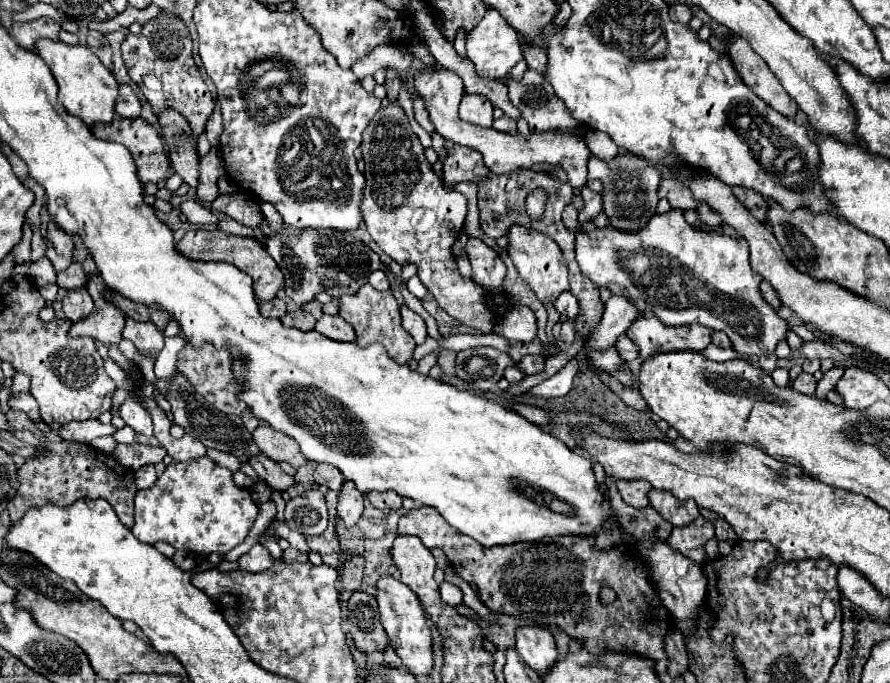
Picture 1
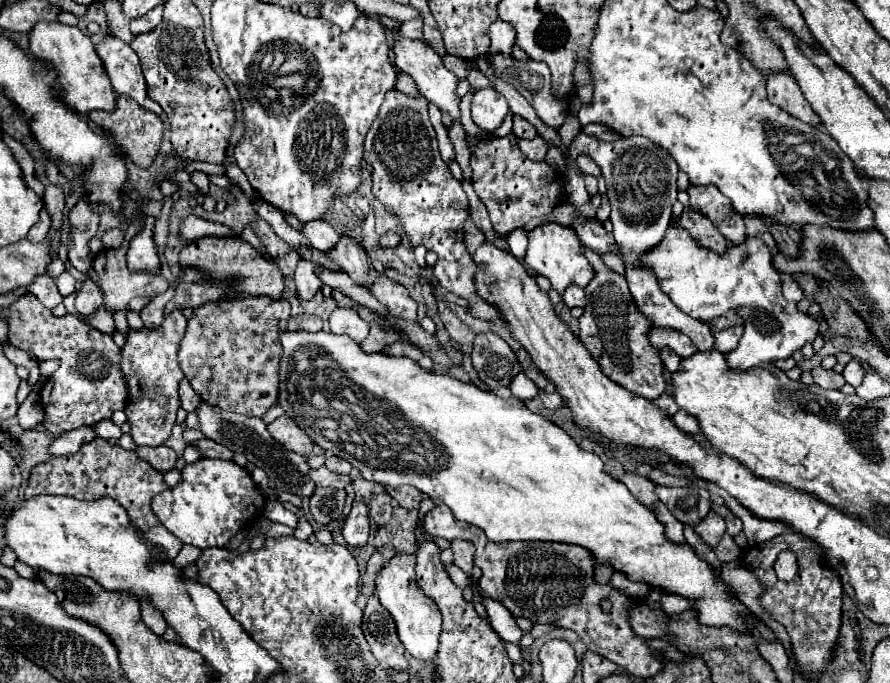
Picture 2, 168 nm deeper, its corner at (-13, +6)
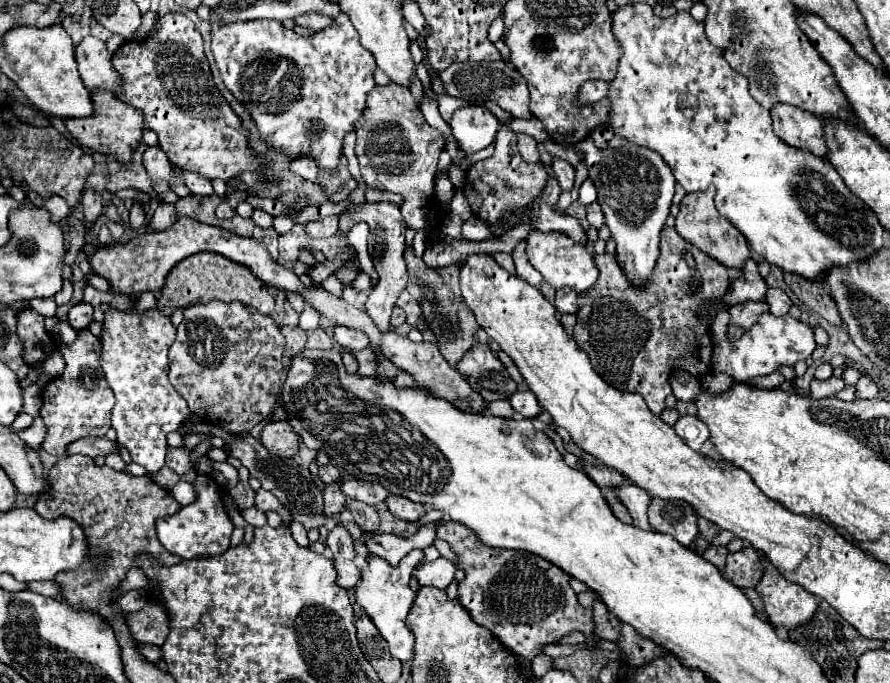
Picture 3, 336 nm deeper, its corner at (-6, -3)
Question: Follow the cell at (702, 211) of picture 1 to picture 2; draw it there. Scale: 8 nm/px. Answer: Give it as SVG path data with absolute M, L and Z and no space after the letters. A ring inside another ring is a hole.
M690 186L690 210L704 214L716 230L730 242L742 244L746 242L746 228L742 216L736 216L732 202L716 188L716 186Z

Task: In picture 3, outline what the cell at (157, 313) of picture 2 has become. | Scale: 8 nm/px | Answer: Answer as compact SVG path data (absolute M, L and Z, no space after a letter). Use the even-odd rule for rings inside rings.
M141 293L137 297L137 315L145 315L149 309L155 309L157 299L153 293Z

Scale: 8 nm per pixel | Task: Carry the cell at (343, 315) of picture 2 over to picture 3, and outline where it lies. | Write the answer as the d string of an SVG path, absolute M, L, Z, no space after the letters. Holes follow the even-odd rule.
M341 325L333 327L333 339L335 339L335 343L339 343L341 347L351 349L351 351L361 351L361 349L369 347L369 339L365 337L365 333L357 331L357 329L341 327Z

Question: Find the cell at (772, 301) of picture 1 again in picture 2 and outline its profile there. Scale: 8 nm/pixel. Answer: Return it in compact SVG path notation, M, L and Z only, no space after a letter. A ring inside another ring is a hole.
M782 274L782 294L790 302L800 302L804 298L804 292L800 290L798 282L790 274Z

